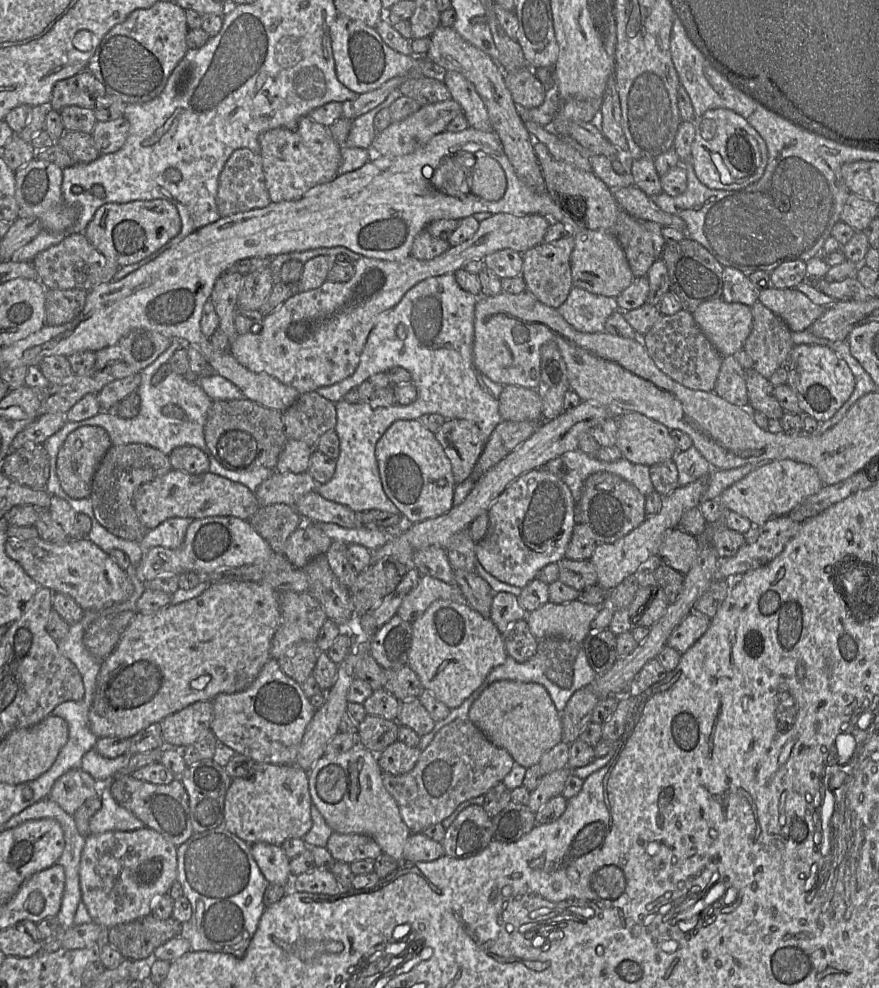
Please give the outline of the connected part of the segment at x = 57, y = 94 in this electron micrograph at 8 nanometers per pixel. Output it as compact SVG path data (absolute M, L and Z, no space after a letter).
M88 70L58 81L52 91L49 108L61 111L66 106L79 106L95 110L103 107L97 98L107 95L105 86Z

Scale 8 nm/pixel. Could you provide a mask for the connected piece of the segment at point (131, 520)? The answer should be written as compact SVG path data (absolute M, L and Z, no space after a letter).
M140 443L111 445L92 481L90 499L98 522L118 537L140 542L149 529L138 516L134 495L141 485L165 475L171 469L169 456L156 448Z

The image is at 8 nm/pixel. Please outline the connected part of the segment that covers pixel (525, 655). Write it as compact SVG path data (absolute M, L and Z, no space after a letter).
M526 619L517 620L503 633L505 649L519 663L530 660L537 652L538 639L532 634Z

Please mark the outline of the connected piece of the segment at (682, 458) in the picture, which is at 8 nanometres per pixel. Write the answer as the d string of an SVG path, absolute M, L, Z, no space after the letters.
M695 446L684 451L678 451L673 458L678 470L678 485L680 487L702 477L709 477L714 470Z

